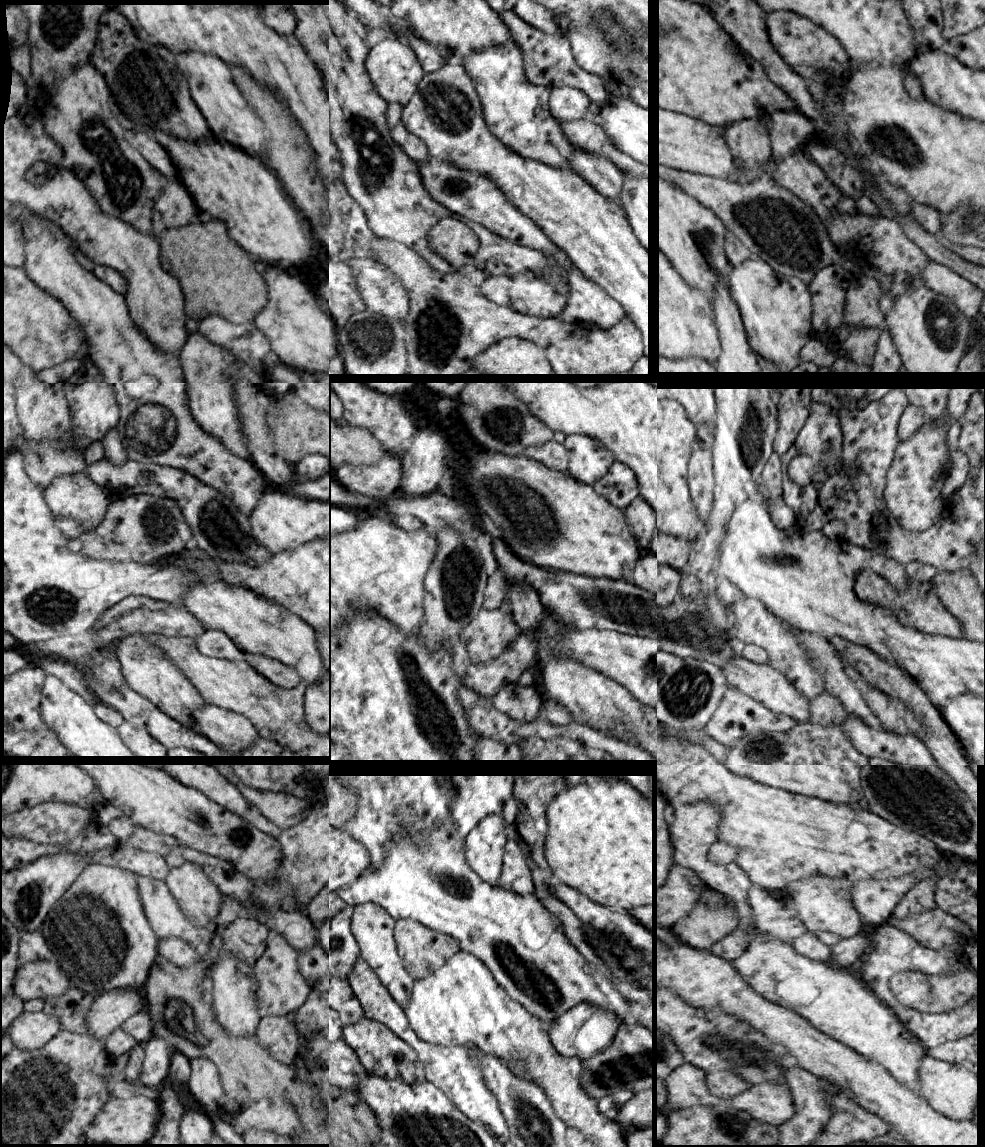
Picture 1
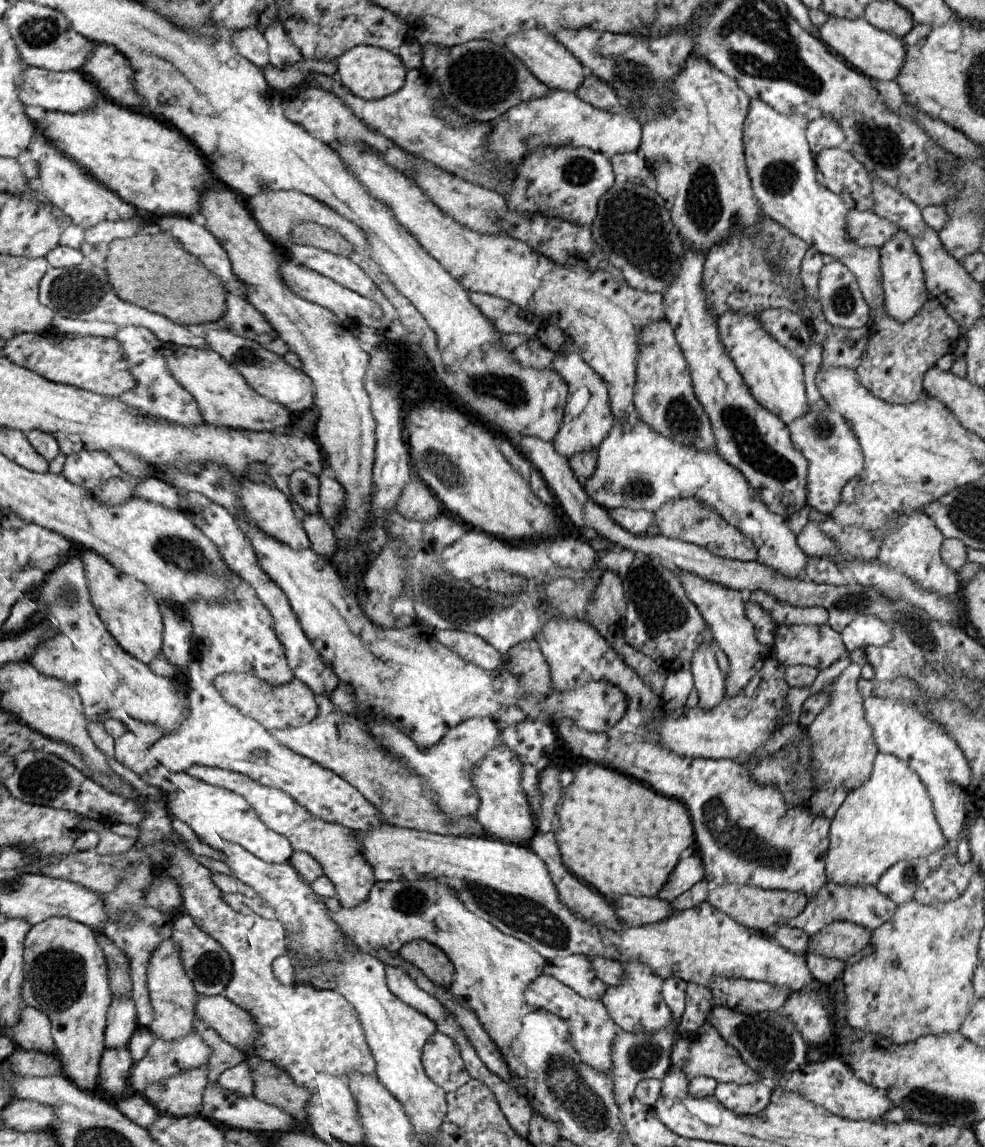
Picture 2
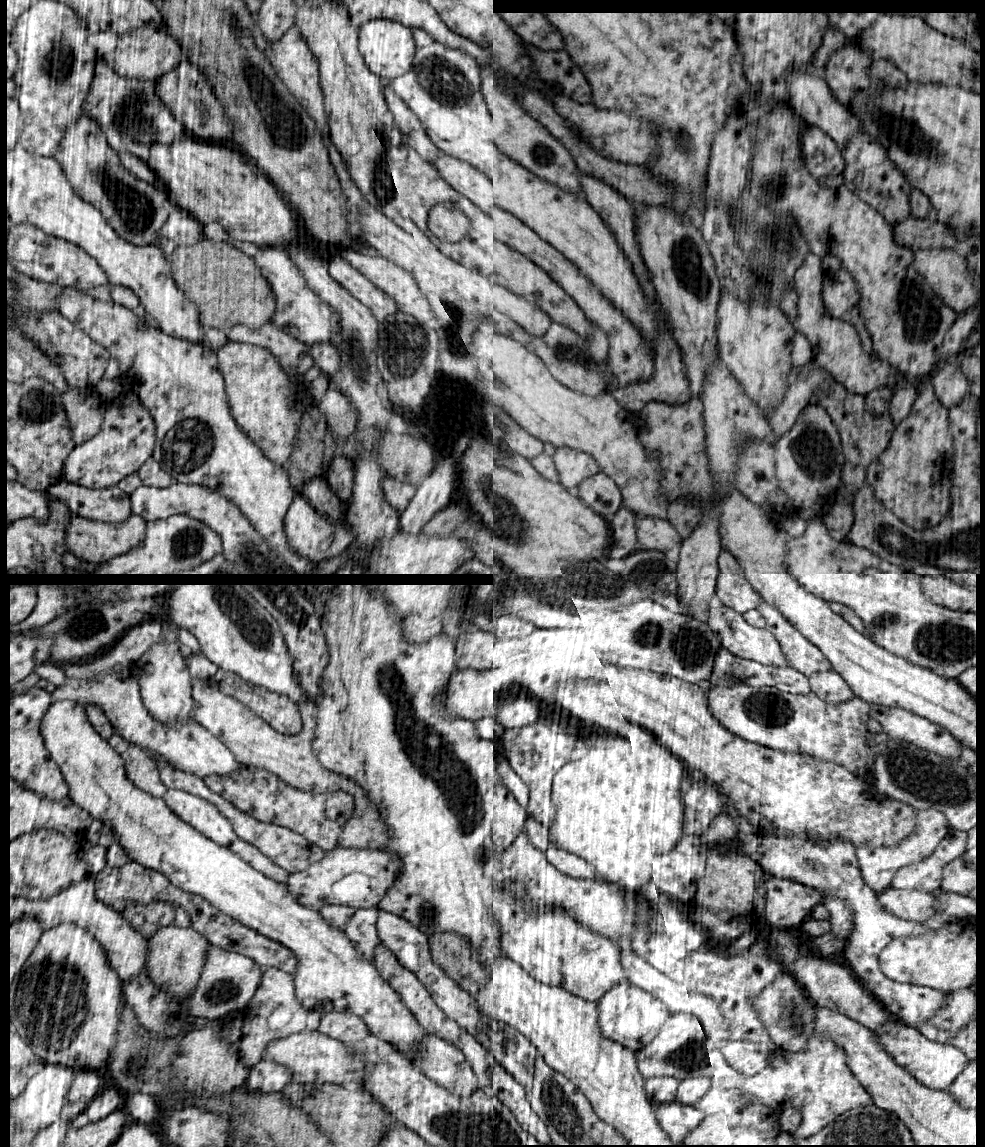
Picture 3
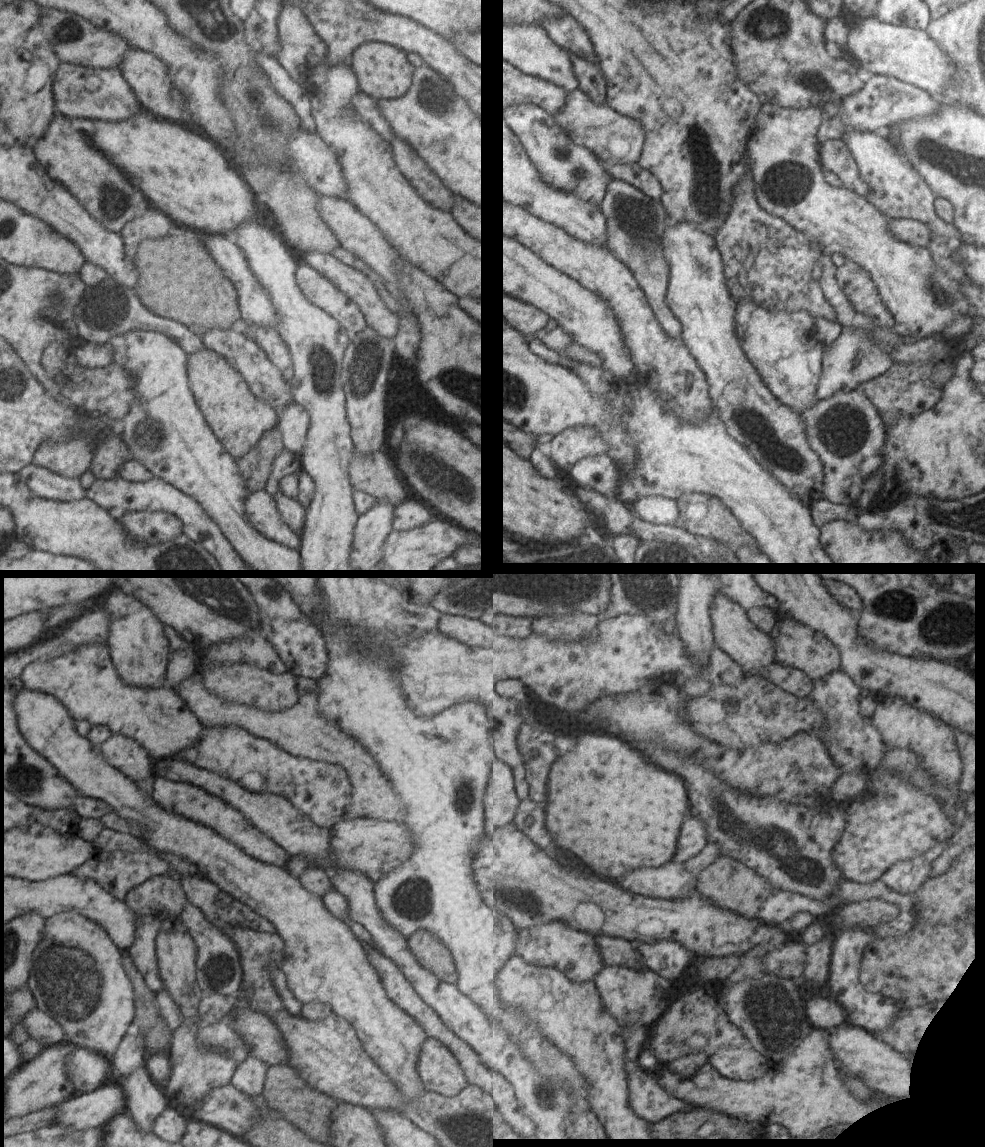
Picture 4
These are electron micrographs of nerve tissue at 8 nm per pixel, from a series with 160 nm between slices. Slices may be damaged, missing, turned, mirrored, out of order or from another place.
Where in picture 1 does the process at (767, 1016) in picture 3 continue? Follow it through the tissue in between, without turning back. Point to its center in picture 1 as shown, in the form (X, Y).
(812, 1111)

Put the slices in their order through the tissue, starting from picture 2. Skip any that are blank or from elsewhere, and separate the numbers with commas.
2, 4, 3, 1

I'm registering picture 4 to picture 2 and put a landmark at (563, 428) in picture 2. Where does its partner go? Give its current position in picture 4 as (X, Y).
(571, 424)

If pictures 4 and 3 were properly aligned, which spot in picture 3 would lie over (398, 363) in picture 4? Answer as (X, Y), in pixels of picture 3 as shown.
(440, 361)

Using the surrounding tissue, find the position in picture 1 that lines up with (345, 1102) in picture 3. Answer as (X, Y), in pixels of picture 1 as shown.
(322, 1082)

